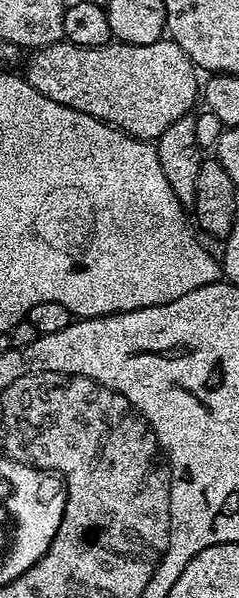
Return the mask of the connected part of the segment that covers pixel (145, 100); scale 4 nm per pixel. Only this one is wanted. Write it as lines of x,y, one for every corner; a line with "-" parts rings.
64,40
43,46
32,51
29,63
23,69
25,81
35,88
35,92
43,92
47,100
55,100
55,104
63,104
67,108
75,108
79,112
87,112
87,116
95,116
108,126
115,126
133,138
155,140
175,120
186,117
193,106
193,101
199,98
199,77
193,62
171,40
162,40
155,44
132,46
126,42
114,41
99,48
83,48

